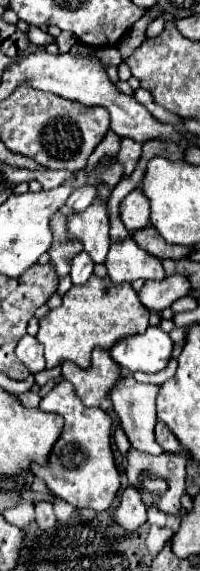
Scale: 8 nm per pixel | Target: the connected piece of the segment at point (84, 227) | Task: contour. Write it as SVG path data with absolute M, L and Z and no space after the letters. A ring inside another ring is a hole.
M96 186L98 198L82 212L68 214L68 240L82 242L84 250L90 254L94 262L104 262L110 246L110 236L108 236L108 210L106 202L112 194L112 190L106 190L106 186Z

